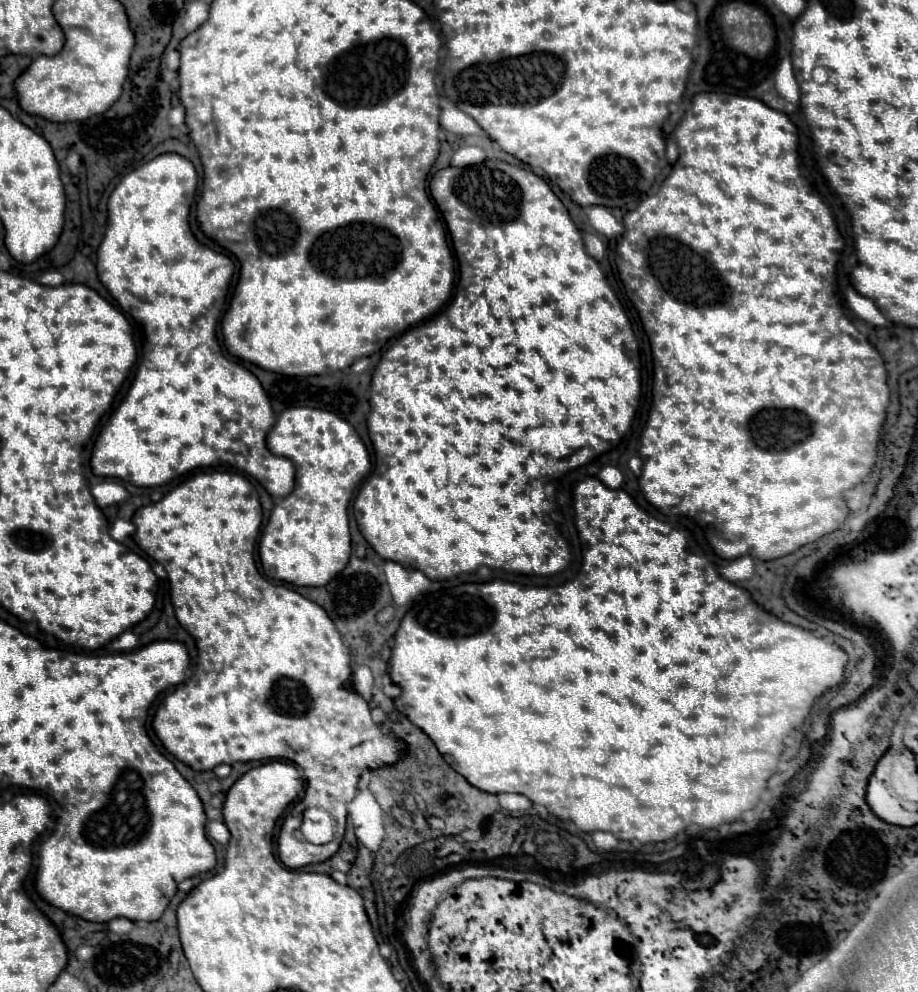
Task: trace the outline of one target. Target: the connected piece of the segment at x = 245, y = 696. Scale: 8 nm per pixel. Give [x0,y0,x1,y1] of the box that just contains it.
[132,471,404,869]

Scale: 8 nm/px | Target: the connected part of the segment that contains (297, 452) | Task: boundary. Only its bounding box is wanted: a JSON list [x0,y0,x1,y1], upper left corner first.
[258,407,370,587]

